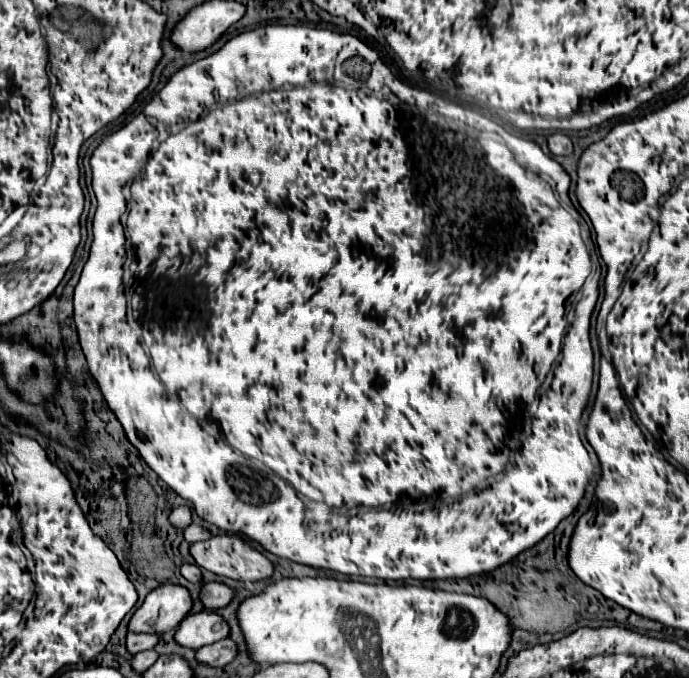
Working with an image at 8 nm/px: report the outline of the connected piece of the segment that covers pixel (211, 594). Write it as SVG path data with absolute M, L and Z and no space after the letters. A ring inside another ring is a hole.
M207 582L201 588L201 600L207 610L225 608L233 600L233 596L235 596L235 592L223 582Z

